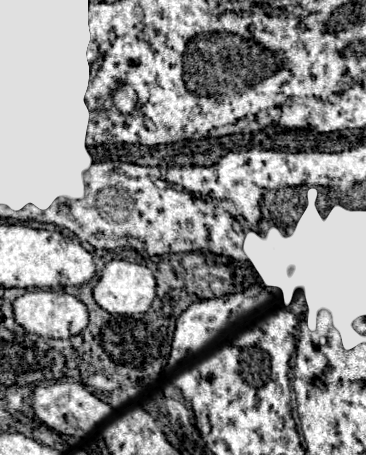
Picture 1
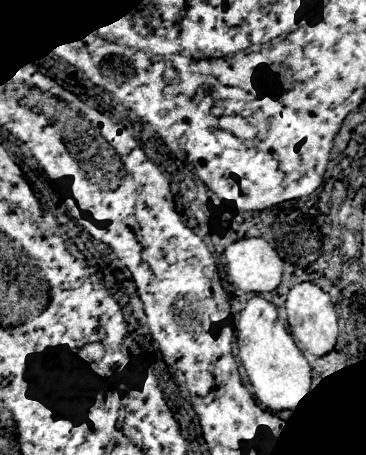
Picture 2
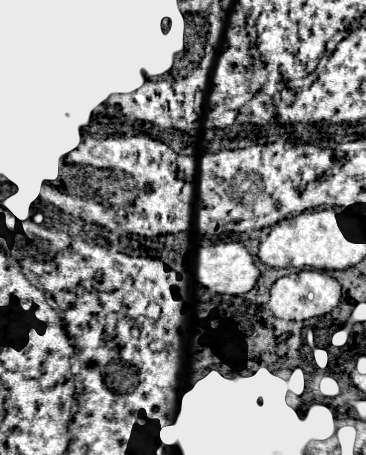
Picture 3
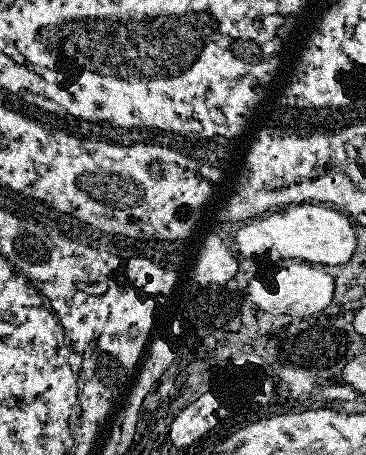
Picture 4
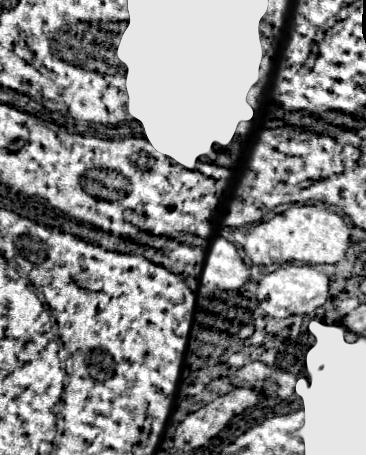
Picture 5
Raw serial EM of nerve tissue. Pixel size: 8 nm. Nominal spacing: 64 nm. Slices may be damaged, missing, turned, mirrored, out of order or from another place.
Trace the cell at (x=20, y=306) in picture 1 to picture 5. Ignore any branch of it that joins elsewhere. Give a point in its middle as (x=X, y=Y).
(x=290, y=291)

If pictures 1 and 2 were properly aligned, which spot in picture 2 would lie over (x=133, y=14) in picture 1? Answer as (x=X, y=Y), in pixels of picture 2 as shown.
(x=13, y=386)

